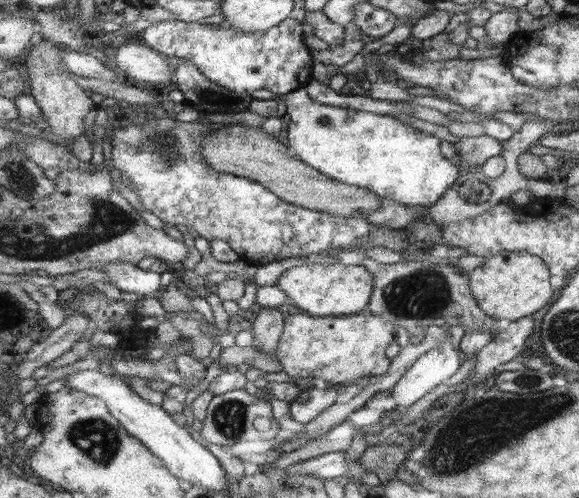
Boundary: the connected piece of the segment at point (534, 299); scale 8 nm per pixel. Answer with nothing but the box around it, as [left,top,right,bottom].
[469,251,554,320]

